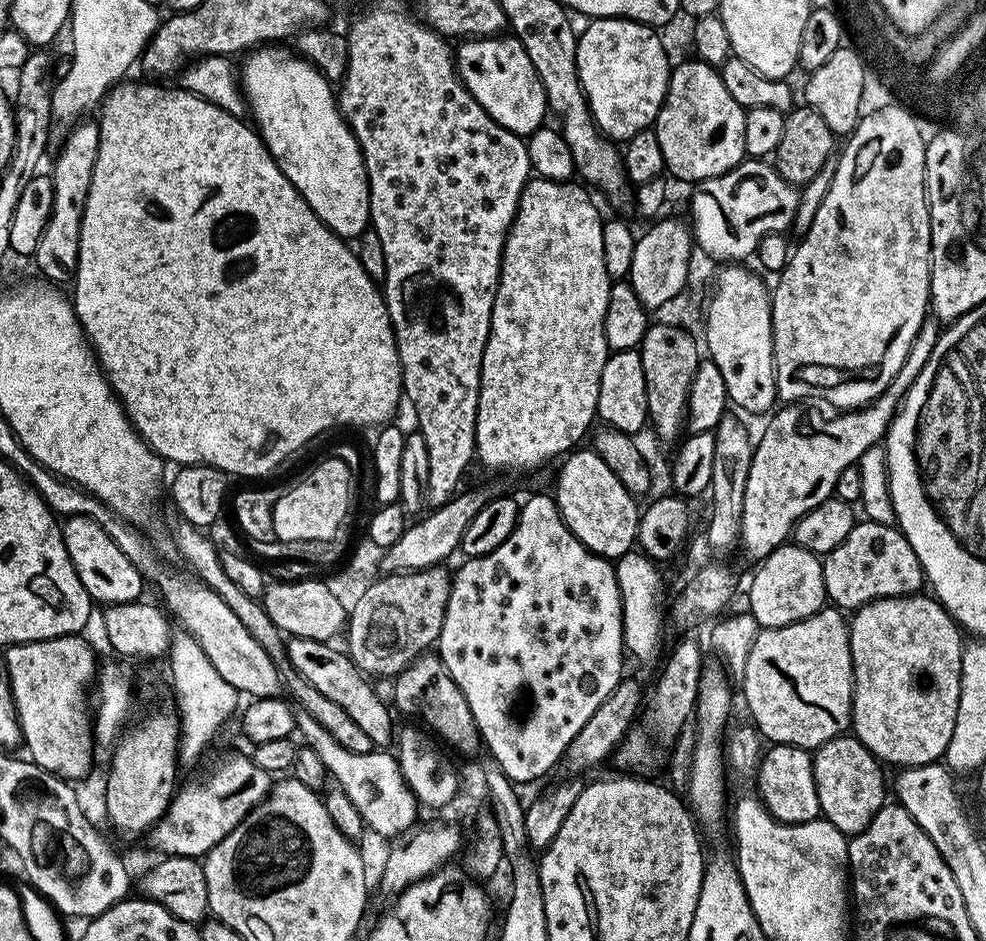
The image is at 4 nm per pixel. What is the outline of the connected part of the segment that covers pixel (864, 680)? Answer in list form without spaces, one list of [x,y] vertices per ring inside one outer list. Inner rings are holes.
[[[913,594],[910,596],[891,596],[881,600],[872,600],[868,604],[855,609],[851,613],[848,626],[850,634],[850,658],[852,659],[852,727],[856,739],[871,750],[873,756],[885,765],[896,764],[905,768],[937,763],[950,746],[950,738],[954,734],[954,722],[958,718],[958,702],[960,701],[960,671],[962,658],[966,651],[965,645],[960,645],[962,629],[953,620],[952,615],[940,605],[939,600],[928,594]]]

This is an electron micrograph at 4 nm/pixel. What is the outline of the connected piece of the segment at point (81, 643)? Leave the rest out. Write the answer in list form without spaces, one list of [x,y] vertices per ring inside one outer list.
[[[83,635],[59,636],[58,638],[50,638],[49,640],[31,640],[25,644],[13,644],[7,649],[8,653],[3,653],[2,658],[8,667],[8,677],[10,678],[10,686],[12,687],[12,697],[14,698],[14,706],[16,707],[16,717],[20,723],[20,734],[22,737],[23,747],[28,747],[27,755],[38,766],[42,766],[42,770],[52,772],[56,776],[62,777],[63,780],[69,782],[77,782],[92,768],[92,748],[94,749],[94,720],[90,715],[90,689],[93,687],[94,681],[98,676],[98,659],[96,660],[96,652],[90,645],[84,641]]]

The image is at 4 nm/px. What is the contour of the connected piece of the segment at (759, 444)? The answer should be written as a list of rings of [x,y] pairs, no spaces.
[[[935,318],[925,319],[924,325],[920,327],[914,338],[912,349],[908,351],[906,362],[898,370],[896,377],[888,384],[887,390],[878,399],[859,410],[844,410],[839,414],[832,414],[836,416],[827,416],[826,413],[811,408],[816,407],[811,403],[788,402],[783,405],[784,409],[781,407],[771,413],[770,419],[772,421],[765,426],[760,441],[755,441],[752,450],[750,478],[746,478],[746,502],[742,502],[740,542],[743,551],[746,550],[753,556],[753,561],[759,562],[765,556],[770,555],[775,548],[779,548],[781,544],[789,539],[797,522],[804,515],[817,508],[822,502],[833,499],[838,474],[842,474],[842,470],[853,467],[859,461],[863,452],[877,447],[888,435],[892,417],[895,416],[901,400],[908,392],[908,387],[914,382],[914,378],[918,378],[922,366],[926,366],[941,331],[941,321]]]

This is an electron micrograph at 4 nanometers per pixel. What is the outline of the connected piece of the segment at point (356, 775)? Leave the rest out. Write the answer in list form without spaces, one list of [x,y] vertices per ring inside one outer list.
[[[296,712],[296,727],[299,735],[304,735],[303,743],[312,748],[314,754],[318,754],[321,764],[324,765],[325,773],[331,779],[333,776],[334,784],[340,787],[350,802],[354,804],[354,809],[361,816],[369,833],[380,838],[397,838],[405,835],[417,823],[418,801],[408,788],[407,782],[404,781],[403,774],[401,774],[397,764],[397,757],[391,751],[388,753],[388,750],[370,750],[366,754],[358,754],[346,750],[346,746],[338,746],[338,742],[334,742],[334,738],[330,738],[330,734],[326,734],[326,730],[322,730],[322,726],[318,726],[318,722],[314,722],[314,718],[310,718],[310,714],[305,712]]]

